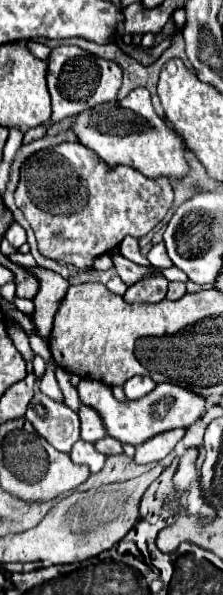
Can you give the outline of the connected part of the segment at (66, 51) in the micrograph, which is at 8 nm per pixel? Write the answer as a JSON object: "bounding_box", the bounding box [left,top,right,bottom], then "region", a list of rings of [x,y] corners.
{"bounding_box":[24,46,122,142],"region":[[[58,46],[52,50],[48,58],[48,90],[52,96],[52,120],[48,124],[40,124],[36,128],[30,128],[24,134],[24,142],[32,142],[54,124],[60,122],[66,116],[76,116],[88,108],[94,108],[102,102],[114,102],[116,94],[122,86],[122,70],[116,62],[98,58],[78,46]]]}

